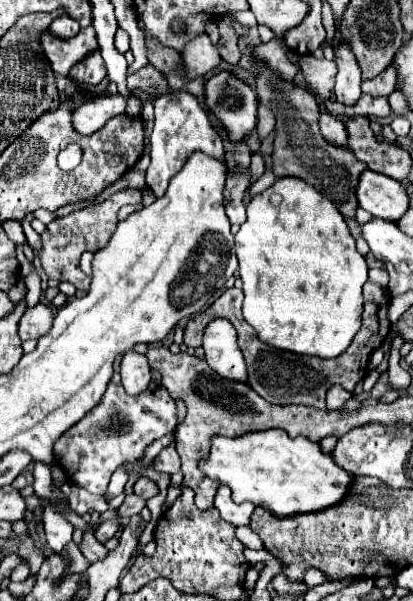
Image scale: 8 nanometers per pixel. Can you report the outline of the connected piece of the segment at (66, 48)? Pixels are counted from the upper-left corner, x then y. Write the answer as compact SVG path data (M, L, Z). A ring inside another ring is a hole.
M93 25L79 31L75 39L51 39L49 33L43 33L43 49L47 59L53 65L53 71L59 75L67 75L69 69L77 63L81 63L89 53L95 53L99 49L95 29Z

